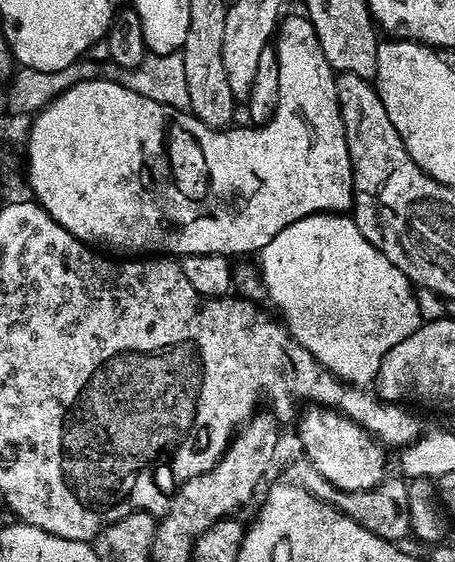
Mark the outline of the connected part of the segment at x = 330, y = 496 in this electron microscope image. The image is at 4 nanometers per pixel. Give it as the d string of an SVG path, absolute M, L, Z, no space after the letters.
M309 462L296 465L290 476L295 483L301 484L308 493L316 496L321 502L337 507L342 514L356 520L361 527L368 529L374 535L380 536L384 541L400 544L404 538L409 539L411 537L410 490L405 479L390 476L375 489L348 493L346 490L336 489Z

